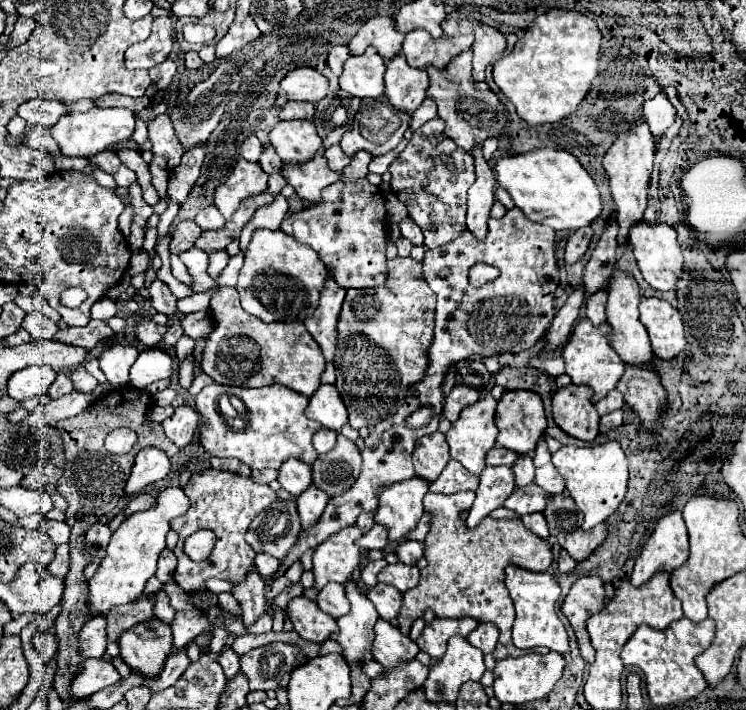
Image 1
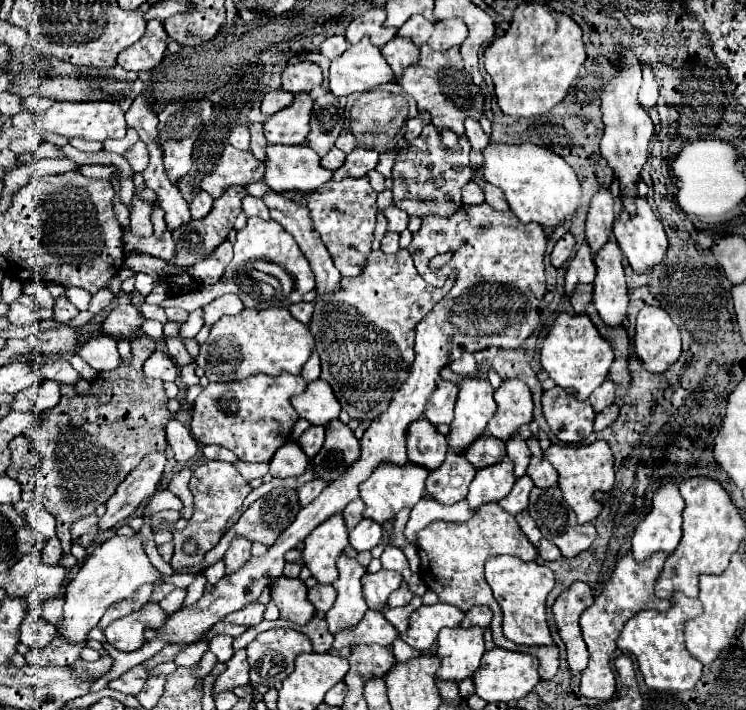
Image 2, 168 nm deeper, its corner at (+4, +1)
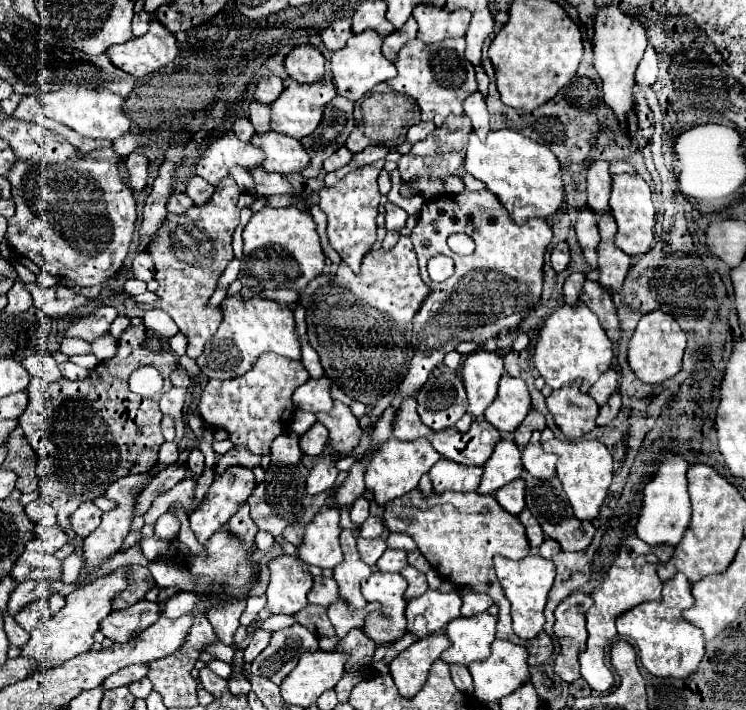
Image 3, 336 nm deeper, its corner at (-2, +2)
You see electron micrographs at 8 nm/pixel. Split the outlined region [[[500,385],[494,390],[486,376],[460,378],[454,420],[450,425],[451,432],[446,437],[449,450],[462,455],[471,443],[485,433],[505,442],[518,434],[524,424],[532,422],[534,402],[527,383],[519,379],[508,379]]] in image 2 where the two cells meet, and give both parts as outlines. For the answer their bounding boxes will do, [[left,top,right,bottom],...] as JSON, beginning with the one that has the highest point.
[[447,377,497,455],[486,379,533,442]]

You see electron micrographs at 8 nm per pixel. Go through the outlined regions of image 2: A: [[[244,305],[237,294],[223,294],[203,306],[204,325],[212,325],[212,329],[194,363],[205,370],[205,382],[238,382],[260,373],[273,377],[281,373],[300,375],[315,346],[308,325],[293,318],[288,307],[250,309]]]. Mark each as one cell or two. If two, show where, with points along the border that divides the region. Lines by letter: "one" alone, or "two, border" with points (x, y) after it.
A: two, border (244, 308), (234, 315), (222, 315), (212, 325)

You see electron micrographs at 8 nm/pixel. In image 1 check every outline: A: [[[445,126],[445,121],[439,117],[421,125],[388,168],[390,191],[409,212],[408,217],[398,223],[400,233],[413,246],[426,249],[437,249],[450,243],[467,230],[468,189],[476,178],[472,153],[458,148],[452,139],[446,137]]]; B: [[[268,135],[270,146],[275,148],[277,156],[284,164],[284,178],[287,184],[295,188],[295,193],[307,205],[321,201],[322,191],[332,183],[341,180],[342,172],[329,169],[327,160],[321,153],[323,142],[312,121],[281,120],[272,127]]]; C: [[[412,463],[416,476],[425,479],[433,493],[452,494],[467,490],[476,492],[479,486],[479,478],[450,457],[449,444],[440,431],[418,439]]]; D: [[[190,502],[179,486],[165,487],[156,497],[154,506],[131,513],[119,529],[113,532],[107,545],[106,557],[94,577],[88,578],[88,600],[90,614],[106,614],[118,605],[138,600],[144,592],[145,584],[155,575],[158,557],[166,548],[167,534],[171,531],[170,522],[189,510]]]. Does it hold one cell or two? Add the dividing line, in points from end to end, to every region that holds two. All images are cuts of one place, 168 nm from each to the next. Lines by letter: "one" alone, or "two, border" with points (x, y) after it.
A: two, border (408, 215), (422, 231), (425, 247)
B: two, border (320, 153), (300, 163), (284, 164)
C: two, border (452, 458), (444, 465), (441, 472), (430, 484)
D: one

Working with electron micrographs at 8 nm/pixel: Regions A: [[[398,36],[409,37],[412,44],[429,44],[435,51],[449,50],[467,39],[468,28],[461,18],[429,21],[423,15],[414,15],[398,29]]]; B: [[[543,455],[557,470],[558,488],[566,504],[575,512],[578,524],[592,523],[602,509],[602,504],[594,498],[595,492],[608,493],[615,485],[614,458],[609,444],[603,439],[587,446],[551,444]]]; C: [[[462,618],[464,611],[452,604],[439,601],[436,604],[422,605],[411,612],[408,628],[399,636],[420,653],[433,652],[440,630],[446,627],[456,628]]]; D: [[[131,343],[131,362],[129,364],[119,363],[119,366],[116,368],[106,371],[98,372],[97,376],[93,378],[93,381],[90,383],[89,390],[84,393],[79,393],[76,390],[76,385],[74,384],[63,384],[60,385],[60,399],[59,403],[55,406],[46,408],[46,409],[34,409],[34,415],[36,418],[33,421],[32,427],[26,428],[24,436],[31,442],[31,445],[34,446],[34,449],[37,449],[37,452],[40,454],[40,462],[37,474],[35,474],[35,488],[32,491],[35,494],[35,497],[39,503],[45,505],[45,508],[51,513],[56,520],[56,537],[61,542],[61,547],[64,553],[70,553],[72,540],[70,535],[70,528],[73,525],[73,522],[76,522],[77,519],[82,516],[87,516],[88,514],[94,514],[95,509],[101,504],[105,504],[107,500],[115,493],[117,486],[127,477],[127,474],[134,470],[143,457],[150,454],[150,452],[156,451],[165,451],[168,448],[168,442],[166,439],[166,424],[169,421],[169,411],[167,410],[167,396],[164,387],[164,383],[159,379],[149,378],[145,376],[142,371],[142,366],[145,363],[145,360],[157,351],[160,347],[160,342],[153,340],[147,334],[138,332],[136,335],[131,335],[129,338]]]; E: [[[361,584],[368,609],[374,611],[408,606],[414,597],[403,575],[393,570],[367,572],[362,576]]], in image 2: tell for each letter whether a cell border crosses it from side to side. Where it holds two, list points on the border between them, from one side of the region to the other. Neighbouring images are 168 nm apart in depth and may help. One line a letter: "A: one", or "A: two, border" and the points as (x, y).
A: one
B: one
C: one
D: one
E: two, border (403, 579), (388, 596), (386, 608)

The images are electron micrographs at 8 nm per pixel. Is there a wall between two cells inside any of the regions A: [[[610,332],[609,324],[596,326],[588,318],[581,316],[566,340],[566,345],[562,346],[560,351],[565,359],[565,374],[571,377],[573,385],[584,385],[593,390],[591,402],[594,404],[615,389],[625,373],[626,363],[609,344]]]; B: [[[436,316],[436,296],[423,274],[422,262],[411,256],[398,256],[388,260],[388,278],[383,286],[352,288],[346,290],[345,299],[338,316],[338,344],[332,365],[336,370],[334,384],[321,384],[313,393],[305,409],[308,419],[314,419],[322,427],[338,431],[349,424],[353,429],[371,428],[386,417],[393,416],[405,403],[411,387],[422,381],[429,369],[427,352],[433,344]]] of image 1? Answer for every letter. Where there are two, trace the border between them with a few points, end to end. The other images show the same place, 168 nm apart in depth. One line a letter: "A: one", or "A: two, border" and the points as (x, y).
A: one
B: two, border (334, 383), (334, 387), (345, 406), (348, 423)

